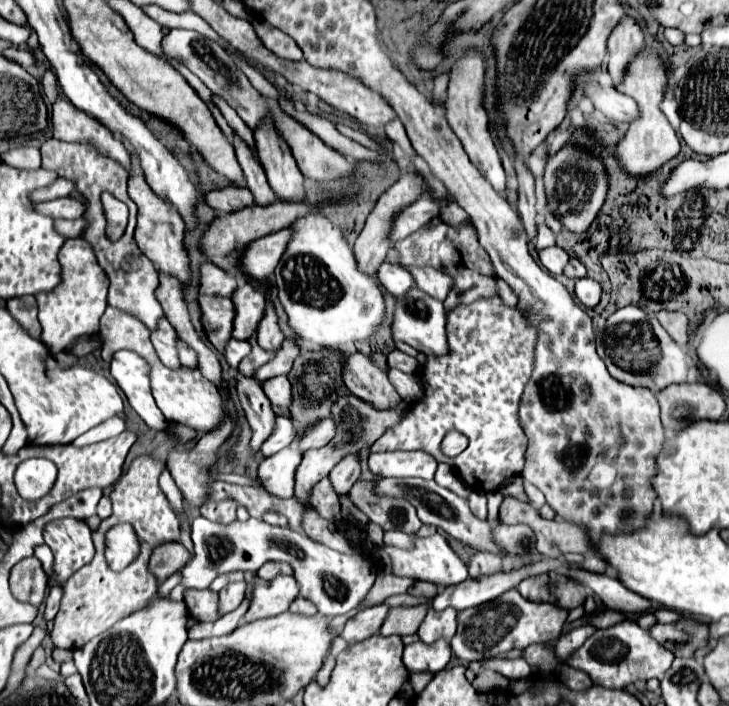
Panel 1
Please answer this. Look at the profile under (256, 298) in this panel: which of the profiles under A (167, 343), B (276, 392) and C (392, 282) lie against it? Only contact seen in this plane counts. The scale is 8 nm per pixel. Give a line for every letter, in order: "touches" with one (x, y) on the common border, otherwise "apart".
A: apart
B: apart
C: apart

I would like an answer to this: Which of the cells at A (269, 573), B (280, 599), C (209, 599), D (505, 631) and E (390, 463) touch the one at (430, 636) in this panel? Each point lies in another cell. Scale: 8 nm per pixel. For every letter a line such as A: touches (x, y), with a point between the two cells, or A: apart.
A: apart
B: apart
C: apart
D: touches (456, 627)
E: apart

